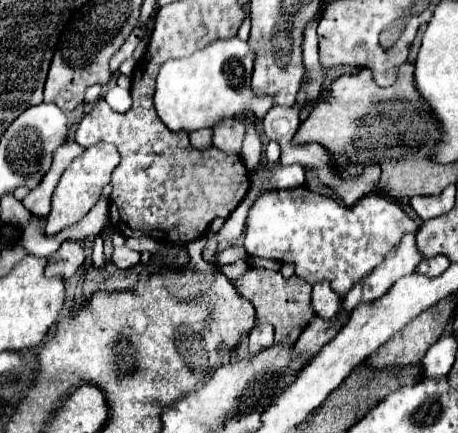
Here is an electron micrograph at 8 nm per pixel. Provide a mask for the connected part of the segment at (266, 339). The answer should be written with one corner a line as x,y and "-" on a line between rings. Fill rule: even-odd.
256,323
250,331
250,355
274,345
274,327
270,323

